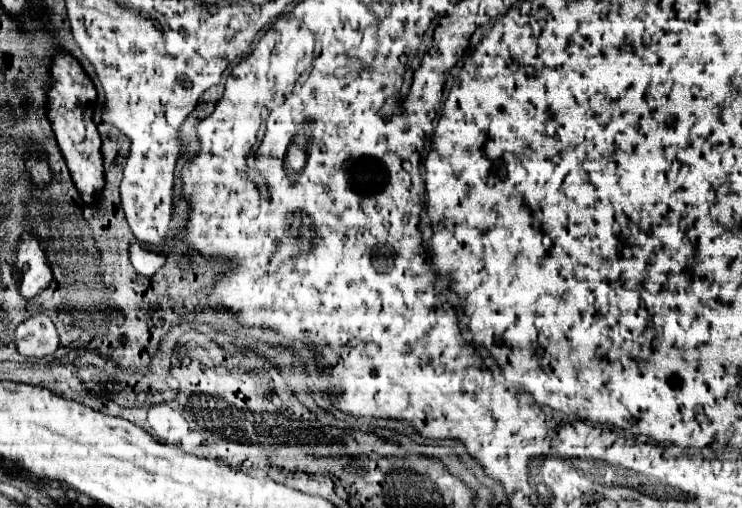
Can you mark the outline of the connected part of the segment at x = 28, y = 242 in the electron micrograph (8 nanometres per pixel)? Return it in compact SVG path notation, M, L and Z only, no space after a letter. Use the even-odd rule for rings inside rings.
M25 232L19 240L19 256L15 262L15 278L19 282L19 292L25 298L33 298L45 290L51 282L51 268L45 260L39 238L31 232Z

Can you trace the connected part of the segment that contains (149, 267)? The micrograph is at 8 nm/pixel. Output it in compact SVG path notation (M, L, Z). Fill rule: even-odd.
M133 242L133 244L129 246L129 260L131 260L133 268L135 268L139 274L143 274L143 276L151 276L153 272L157 272L157 270L165 264L163 256L151 254L149 248L145 248L145 246L139 244L139 242Z

